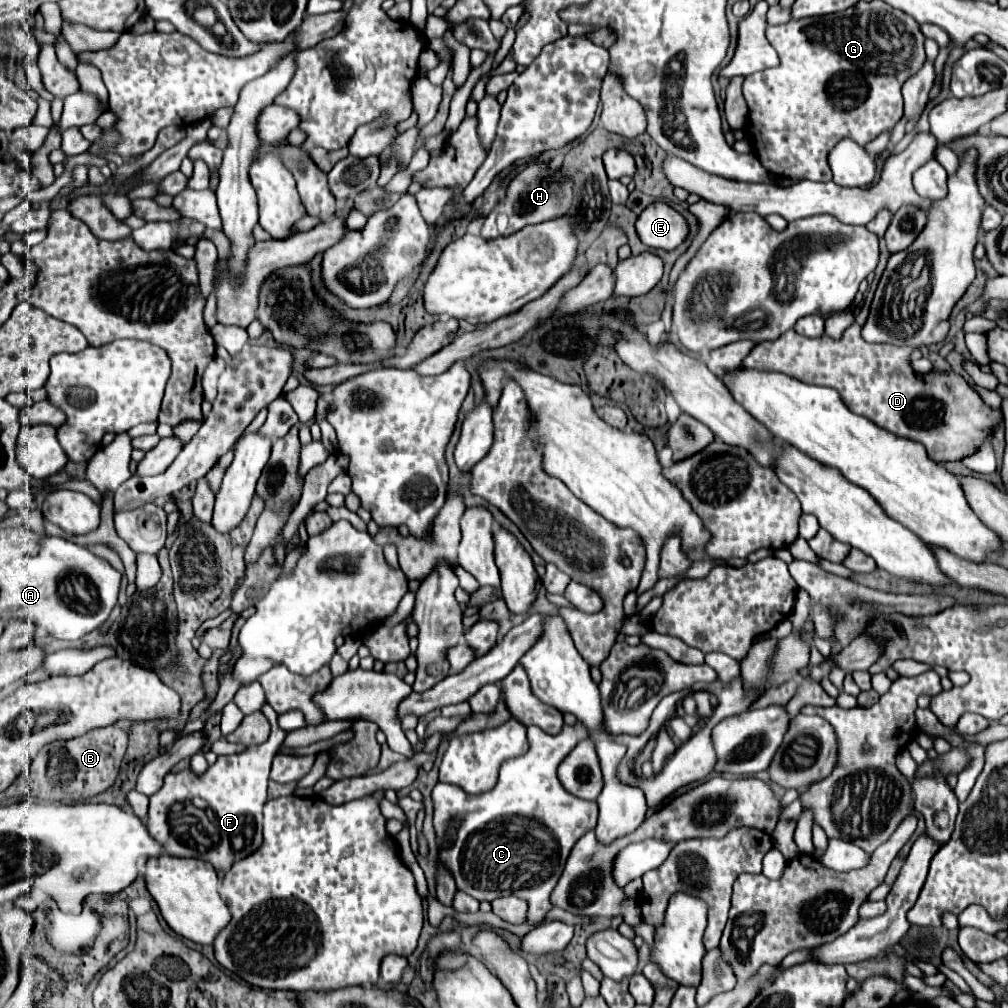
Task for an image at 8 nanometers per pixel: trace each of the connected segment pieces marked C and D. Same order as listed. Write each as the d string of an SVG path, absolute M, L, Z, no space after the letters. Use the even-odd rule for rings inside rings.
M581 722L563 726L557 736L539 734L537 726L529 726L529 752L503 762L499 782L491 792L469 796L453 784L439 782L435 786L433 826L437 836L441 838L451 828L455 816L463 818L455 844L449 850L441 850L441 860L453 872L459 890L479 902L491 902L515 890L515 896L529 902L527 922L541 922L545 918L553 908L549 902L551 890L563 872L571 848L585 832L597 826L597 802L575 798L557 778L557 766L587 736L589 730ZM529 820L541 826L529 826Z
M851 324L841 340L831 340L829 336L821 338L805 338L797 334L795 330L787 330L777 340L767 340L757 344L751 354L743 360L745 368L757 368L757 370L775 370L785 372L787 376L799 378L803 382L817 382L817 386L827 386L839 392L845 406L853 410L859 416L869 418L877 426L891 430L897 436L905 436L911 440L921 442L927 448L929 458L935 462L959 462L963 458L969 458L979 450L985 440L989 440L995 432L995 428L1001 424L1003 414L1001 410L989 408L977 392L969 388L965 378L959 374L917 374L909 364L909 354L913 348L909 346L891 346L891 344L869 344L861 338L861 326Z

